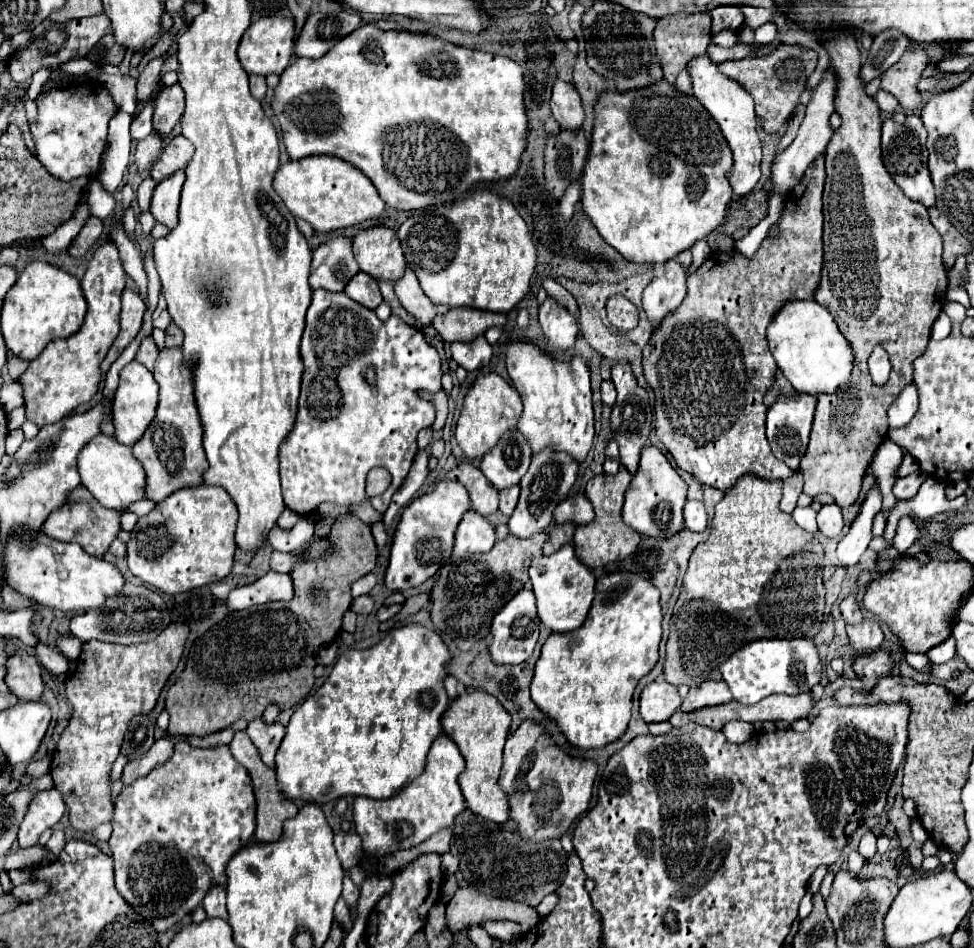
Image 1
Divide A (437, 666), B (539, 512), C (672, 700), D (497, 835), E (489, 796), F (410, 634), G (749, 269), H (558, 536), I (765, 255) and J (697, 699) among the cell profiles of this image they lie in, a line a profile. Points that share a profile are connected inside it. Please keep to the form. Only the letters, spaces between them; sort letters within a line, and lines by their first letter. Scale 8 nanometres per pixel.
A F
B
C
D
E
G I
H
J

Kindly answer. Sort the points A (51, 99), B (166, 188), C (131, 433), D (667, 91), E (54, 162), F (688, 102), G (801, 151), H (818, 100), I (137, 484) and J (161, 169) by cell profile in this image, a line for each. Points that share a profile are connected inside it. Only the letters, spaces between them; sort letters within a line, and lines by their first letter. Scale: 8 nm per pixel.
A E
B
C
D F
G H
I
J

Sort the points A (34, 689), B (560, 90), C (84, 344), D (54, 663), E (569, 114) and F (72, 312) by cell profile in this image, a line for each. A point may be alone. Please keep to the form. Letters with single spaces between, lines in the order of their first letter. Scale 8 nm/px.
A
B E
C
D
F

